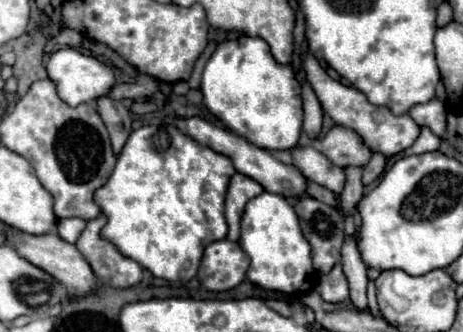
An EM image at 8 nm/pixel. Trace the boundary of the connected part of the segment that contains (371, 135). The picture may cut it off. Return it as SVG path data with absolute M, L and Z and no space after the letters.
M313 55L303 57L303 67L307 73L307 81L313 85L315 93L323 105L323 111L337 125L357 131L363 137L363 141L367 141L367 147L373 153L383 153L385 157L391 157L391 155L401 153L413 145L413 141L419 135L419 125L413 123L413 119L407 113L405 115L393 115L393 111L389 111L389 107L377 107L377 105L369 103L365 99L365 95L361 91L357 91L355 87L349 87L349 85L343 85L343 83L331 79Z

